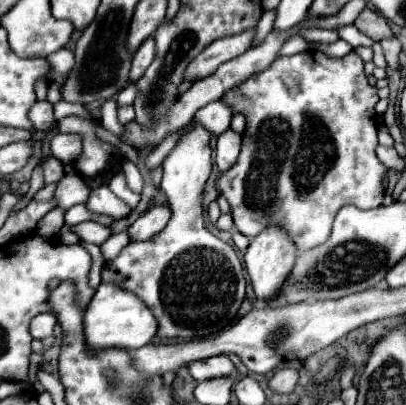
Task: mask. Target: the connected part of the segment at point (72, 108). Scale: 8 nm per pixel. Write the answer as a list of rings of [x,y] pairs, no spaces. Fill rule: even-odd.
[[[59,101],[59,103],[55,105],[55,119],[59,121],[59,119],[63,119],[63,117],[67,117],[67,115],[91,117],[89,111],[87,111],[83,105],[77,105],[77,103],[63,103],[63,101]]]

